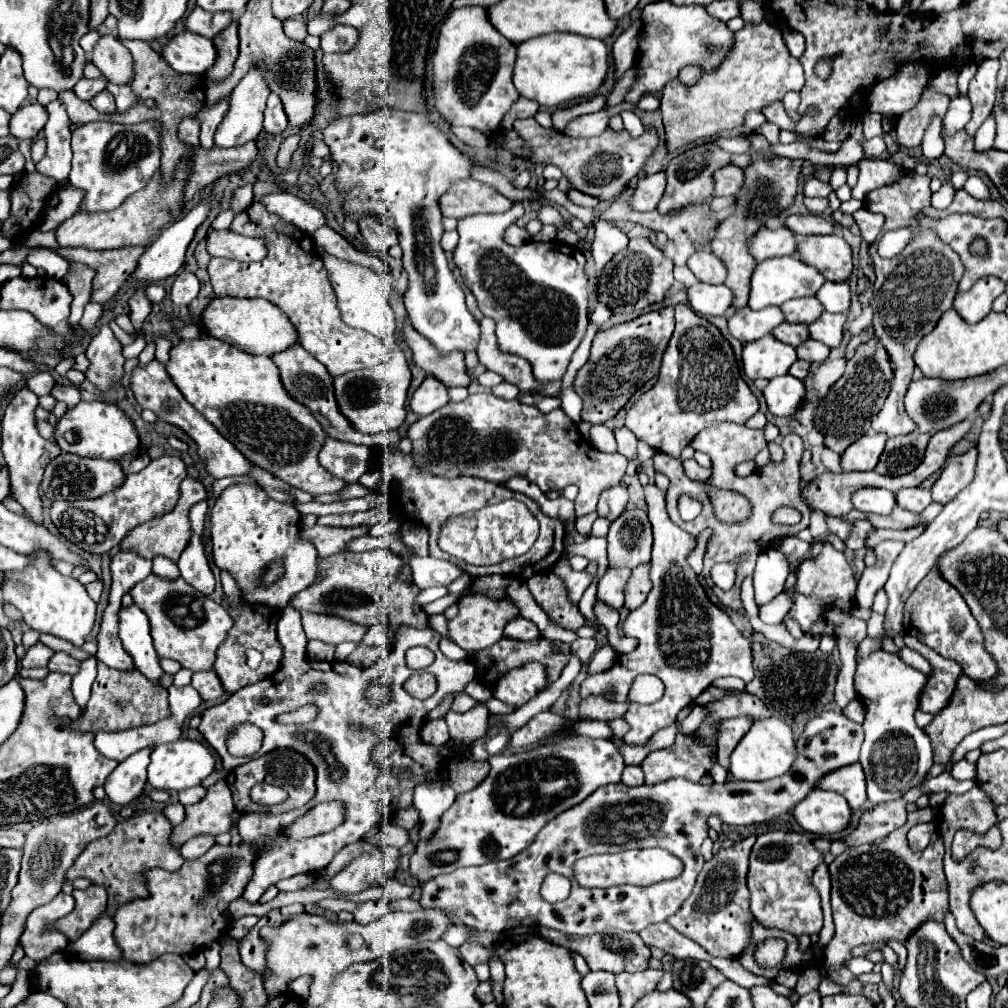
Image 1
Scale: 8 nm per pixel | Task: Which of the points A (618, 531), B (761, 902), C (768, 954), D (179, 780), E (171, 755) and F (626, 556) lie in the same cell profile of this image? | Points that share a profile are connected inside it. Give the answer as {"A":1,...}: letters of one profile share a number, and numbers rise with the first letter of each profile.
{"A":1,"B":2,"C":3,"D":4,"E":4,"F":1}

